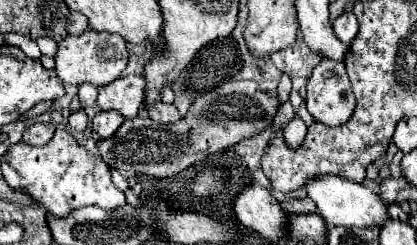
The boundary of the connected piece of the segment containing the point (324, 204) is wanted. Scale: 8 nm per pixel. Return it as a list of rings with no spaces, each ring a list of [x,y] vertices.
[[[323,176],[319,180],[311,180],[307,184],[307,196],[317,204],[319,214],[329,226],[343,226],[343,228],[383,228],[387,220],[391,220],[387,204],[381,200],[379,194],[371,192],[367,186],[349,182],[339,176]]]

